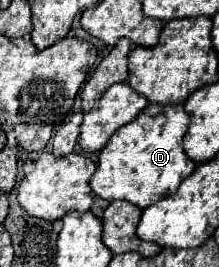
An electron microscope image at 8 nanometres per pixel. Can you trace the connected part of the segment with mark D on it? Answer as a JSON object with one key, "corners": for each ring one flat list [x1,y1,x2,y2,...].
{"corners":[[165,108,163,114,139,114,127,126,121,126,107,146,99,152,97,172,89,180,91,190,103,200,127,200,139,208,147,208,157,200,177,192,179,184,195,170,195,162,183,150,183,136,189,116,177,108]]}

